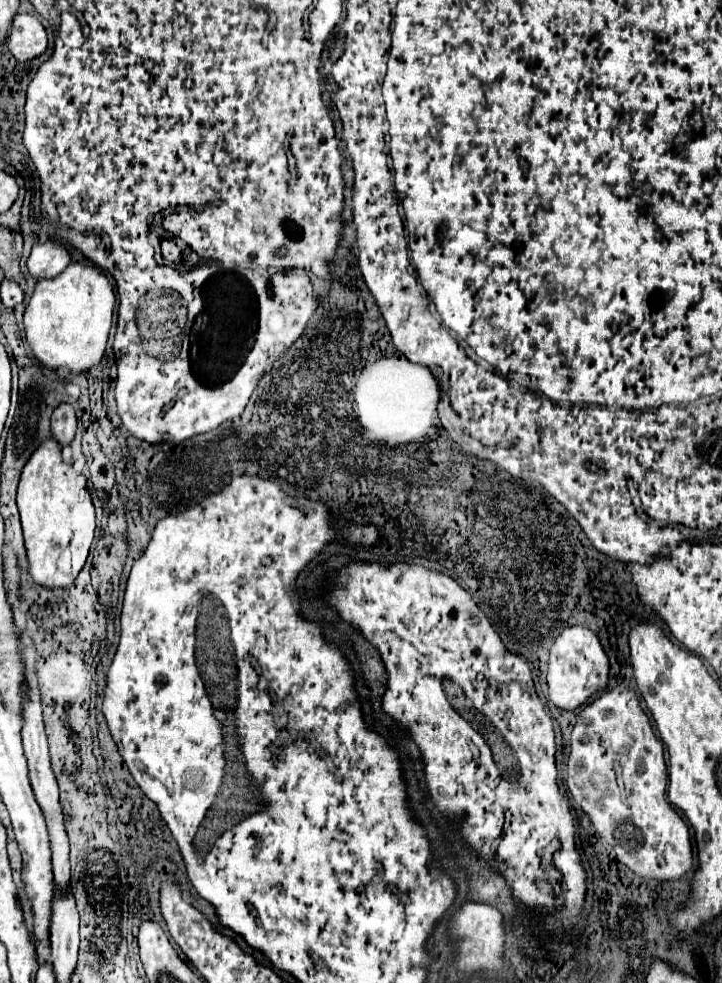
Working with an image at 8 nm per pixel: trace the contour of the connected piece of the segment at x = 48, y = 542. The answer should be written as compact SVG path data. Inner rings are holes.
M49 439L41 443L23 467L17 489L17 507L21 513L29 575L37 585L47 589L63 589L73 585L85 565L95 531L95 509L85 487L85 477L77 475L71 465L65 465L63 461L61 469L59 445L55 439ZM61 479L65 485L61 485Z

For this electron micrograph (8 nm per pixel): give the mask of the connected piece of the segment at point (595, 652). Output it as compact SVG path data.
M573 625L561 631L549 655L547 685L548 698L563 711L575 711L593 695L605 691L609 683L609 657L601 649L597 635L585 625Z

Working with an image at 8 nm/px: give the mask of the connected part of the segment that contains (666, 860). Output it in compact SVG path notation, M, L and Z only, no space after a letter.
M617 685L611 691L605 691L601 697L597 697L579 713L571 733L571 753L569 753L567 765L569 765L567 787L575 803L589 815L599 835L613 845L617 859L623 865L627 865L639 877L657 879L657 881L679 881L685 873L691 871L693 849L691 849L687 825L665 797L667 767L663 757L663 745L655 737L649 717L645 715L637 695L629 687Z

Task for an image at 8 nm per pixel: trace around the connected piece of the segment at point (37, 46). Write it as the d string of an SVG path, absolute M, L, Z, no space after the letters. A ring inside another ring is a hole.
M17 15L7 41L9 51L21 63L39 57L47 49L47 31L35 15Z

